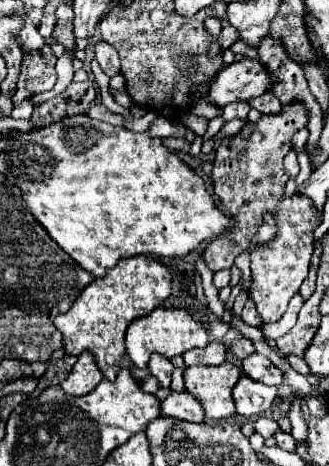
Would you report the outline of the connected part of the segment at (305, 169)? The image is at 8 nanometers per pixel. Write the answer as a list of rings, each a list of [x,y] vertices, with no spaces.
[[[301,151],[301,153],[299,153],[299,163],[301,163],[301,173],[297,175],[295,180],[297,188],[313,173],[313,171],[311,171],[311,163],[309,163],[309,159],[307,159],[307,151]]]

